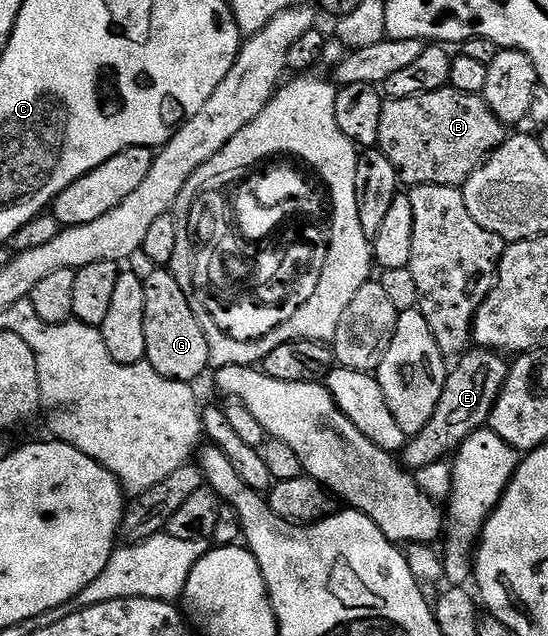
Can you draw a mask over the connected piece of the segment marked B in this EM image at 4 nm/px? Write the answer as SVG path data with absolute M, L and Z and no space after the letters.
M450 87L420 93L414 97L397 97L388 100L381 111L378 149L393 163L404 186L454 185L462 186L472 173L503 144L505 126L493 115L482 96L458 93Z

